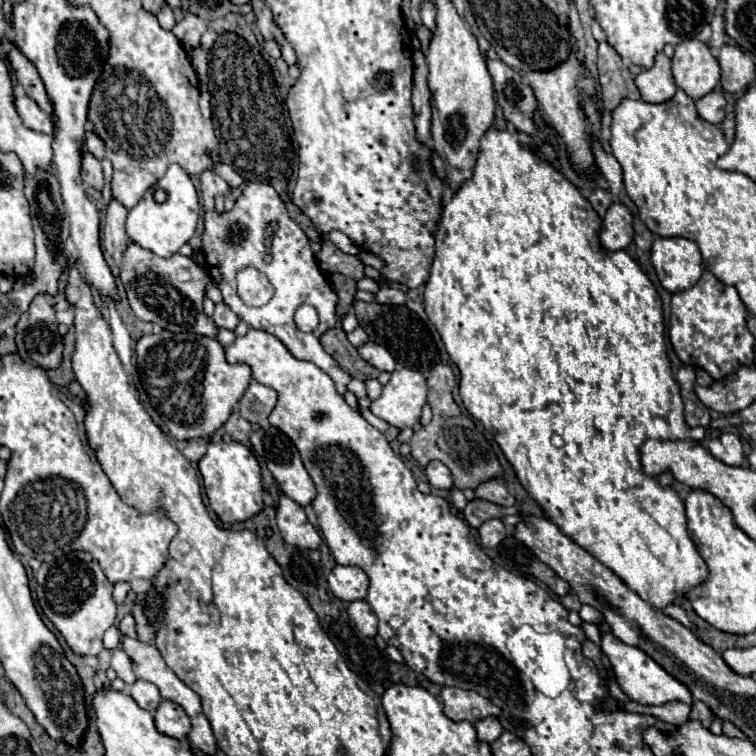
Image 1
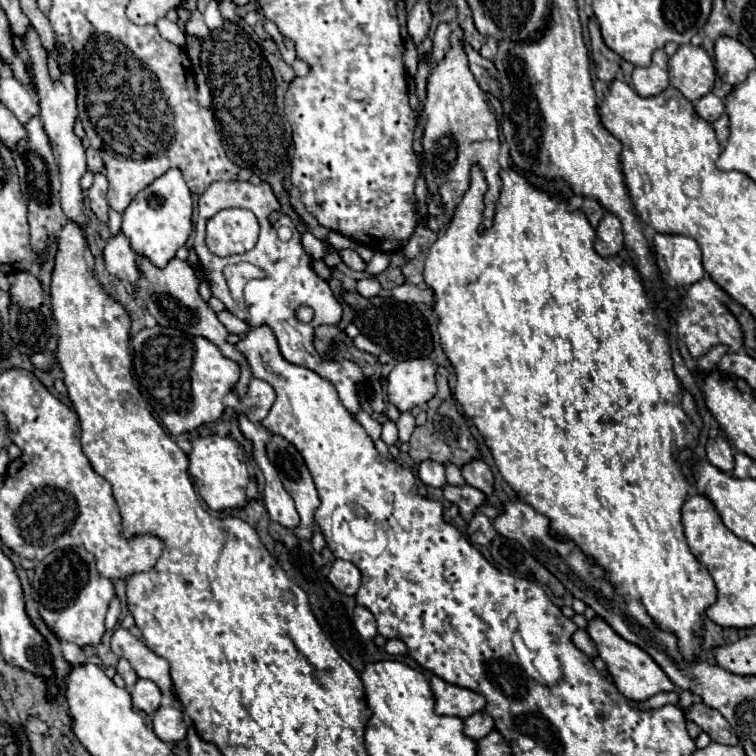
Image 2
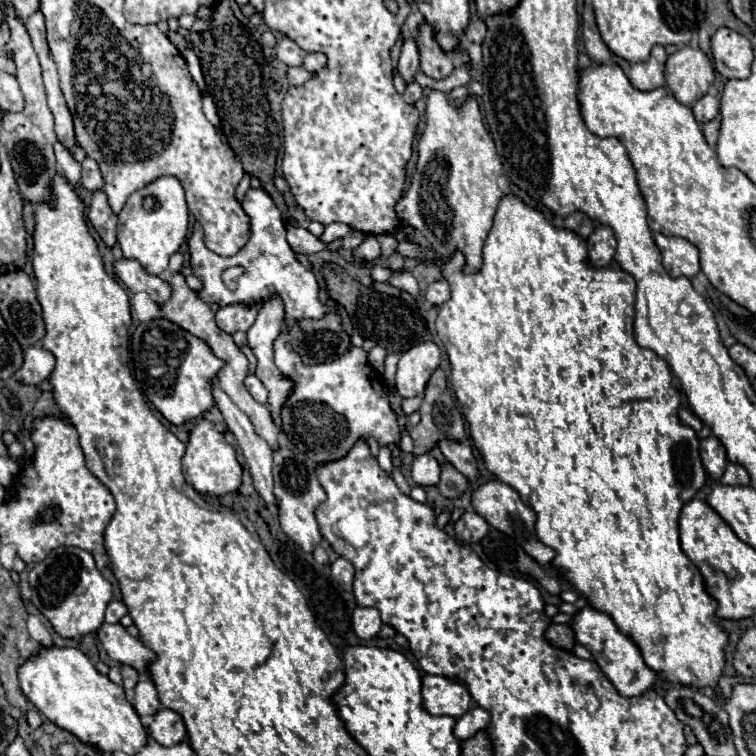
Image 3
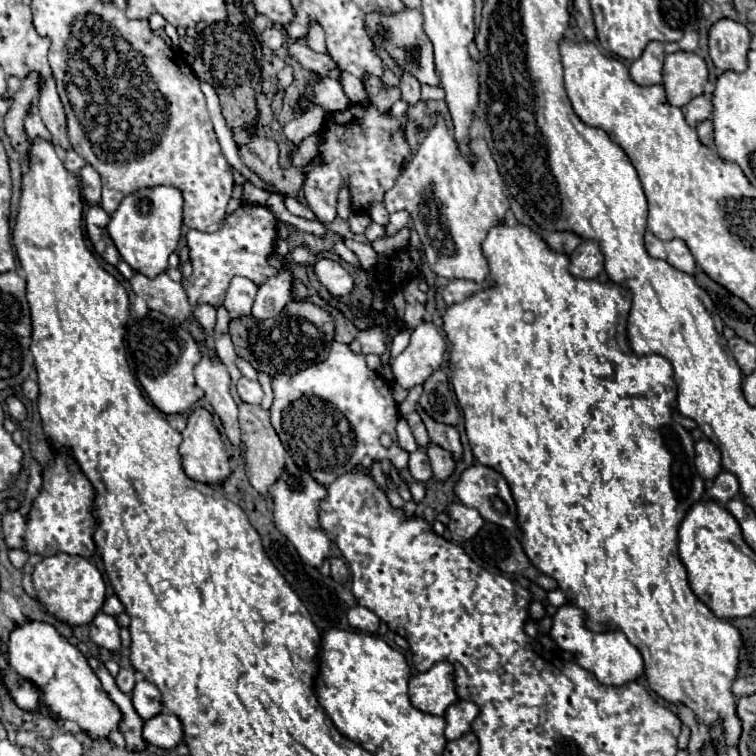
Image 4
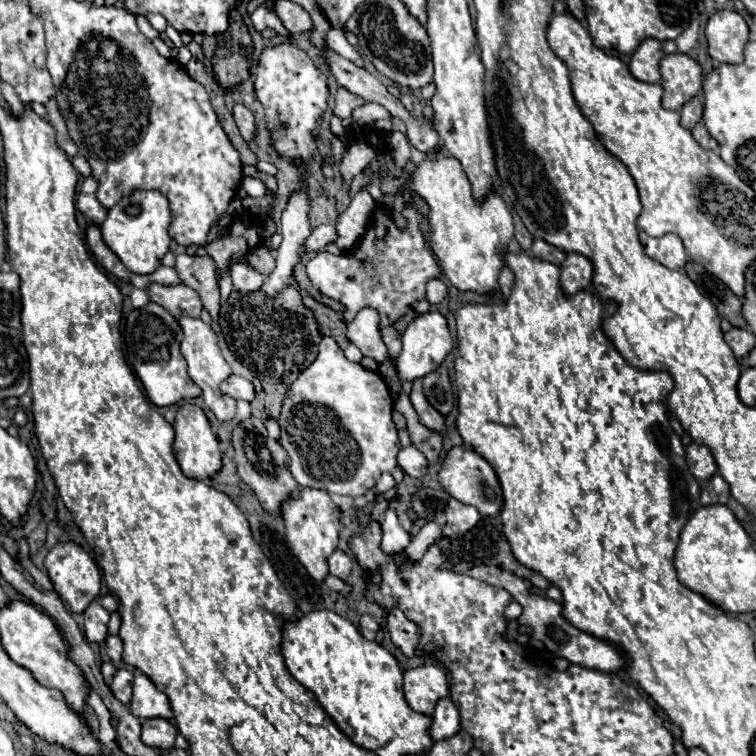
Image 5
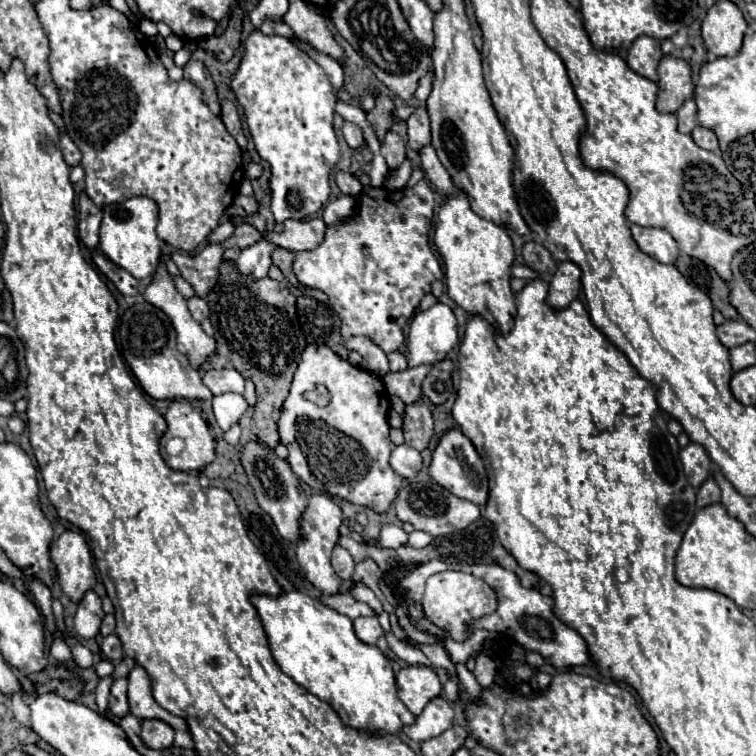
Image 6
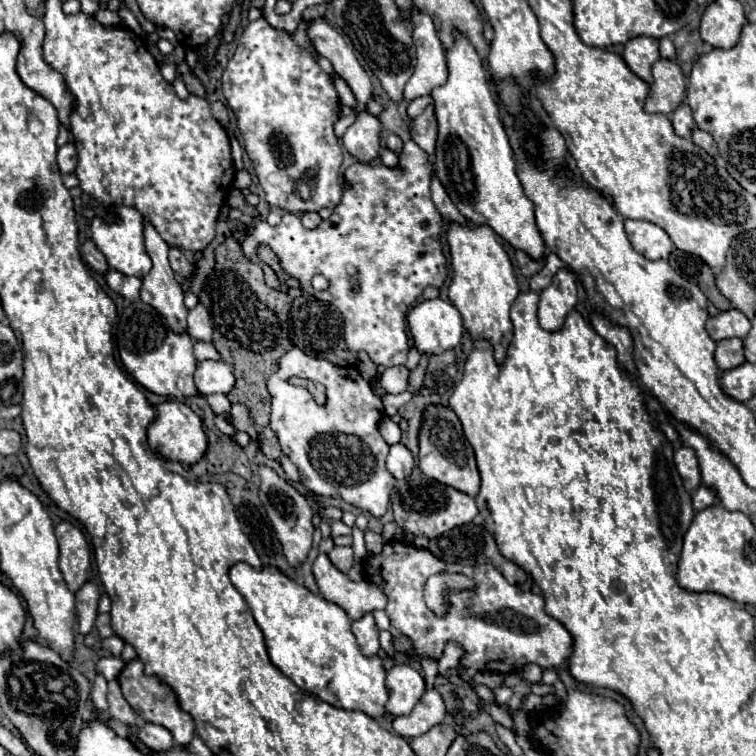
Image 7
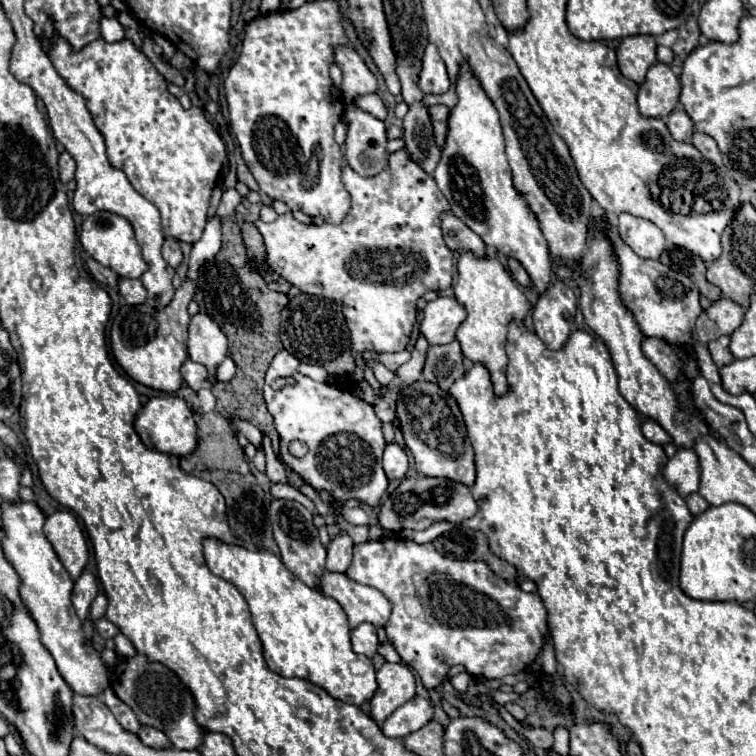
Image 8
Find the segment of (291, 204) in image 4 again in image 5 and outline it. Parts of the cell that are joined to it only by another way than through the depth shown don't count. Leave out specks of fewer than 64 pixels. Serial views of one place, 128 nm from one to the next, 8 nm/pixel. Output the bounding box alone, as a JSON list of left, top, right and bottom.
[242,178,270,196]

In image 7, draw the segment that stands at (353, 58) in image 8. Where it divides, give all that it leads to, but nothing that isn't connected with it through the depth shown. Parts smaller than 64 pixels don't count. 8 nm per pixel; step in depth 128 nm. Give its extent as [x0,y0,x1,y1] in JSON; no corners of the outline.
[308,18,372,106]

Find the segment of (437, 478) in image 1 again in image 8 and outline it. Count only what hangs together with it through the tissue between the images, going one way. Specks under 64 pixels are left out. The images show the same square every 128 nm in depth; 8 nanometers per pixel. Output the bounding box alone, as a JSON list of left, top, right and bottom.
[384,444,408,480]

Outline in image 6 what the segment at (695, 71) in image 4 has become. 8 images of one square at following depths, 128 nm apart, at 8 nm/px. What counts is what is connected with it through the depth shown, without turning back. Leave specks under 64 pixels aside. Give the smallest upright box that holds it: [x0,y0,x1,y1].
[658,56,694,114]

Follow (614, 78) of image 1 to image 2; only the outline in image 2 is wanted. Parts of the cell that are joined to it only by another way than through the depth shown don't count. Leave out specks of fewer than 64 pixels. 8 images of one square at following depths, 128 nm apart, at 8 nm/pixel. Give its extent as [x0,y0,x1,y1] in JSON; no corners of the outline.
[588,18,622,84]

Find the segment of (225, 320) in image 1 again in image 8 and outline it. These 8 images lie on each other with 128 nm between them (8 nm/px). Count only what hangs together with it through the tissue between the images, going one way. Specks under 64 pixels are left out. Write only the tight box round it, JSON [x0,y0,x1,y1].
[254,148,454,352]

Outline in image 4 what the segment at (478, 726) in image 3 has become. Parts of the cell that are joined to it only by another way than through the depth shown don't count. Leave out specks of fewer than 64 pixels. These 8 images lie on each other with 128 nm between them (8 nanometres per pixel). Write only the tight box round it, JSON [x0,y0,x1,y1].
[444,700,478,740]

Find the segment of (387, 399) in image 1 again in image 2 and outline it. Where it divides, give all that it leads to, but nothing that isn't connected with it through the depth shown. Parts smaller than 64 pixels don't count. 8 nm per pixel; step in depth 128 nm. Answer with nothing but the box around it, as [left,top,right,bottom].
[388,358,436,412]

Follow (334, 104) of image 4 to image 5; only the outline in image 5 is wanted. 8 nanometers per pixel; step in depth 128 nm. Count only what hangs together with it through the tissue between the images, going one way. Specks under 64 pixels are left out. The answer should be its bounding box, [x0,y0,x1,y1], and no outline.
[334,88,366,118]

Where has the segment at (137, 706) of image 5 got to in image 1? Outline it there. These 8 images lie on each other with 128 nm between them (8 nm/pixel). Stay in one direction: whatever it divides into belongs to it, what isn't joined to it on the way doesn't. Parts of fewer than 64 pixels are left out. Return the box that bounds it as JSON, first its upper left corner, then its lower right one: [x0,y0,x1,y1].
[128,680,162,712]

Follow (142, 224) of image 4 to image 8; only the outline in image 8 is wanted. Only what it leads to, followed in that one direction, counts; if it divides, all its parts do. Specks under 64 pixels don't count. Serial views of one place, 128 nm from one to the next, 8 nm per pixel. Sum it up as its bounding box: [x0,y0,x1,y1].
[80,212,148,278]

